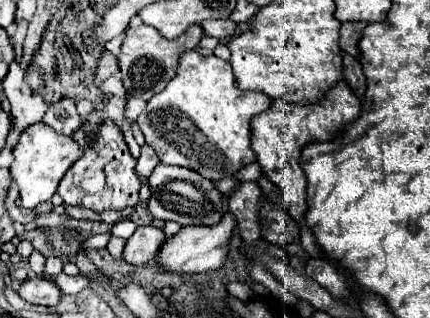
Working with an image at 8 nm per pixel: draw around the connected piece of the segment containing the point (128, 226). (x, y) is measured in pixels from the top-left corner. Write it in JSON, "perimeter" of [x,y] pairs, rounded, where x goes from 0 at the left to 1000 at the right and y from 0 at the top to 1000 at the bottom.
{"perimeter":[[[295,686],[295,692],[277,692],[272,704],[263,704],[263,717],[258,717],[258,736],[263,736],[263,742],[277,742],[277,748],[291,748],[291,755],[295,755],[295,748],[300,748],[300,742],[305,742],[314,723],[319,723],[319,704],[314,704],[309,692],[300,692],[300,686]]]}

